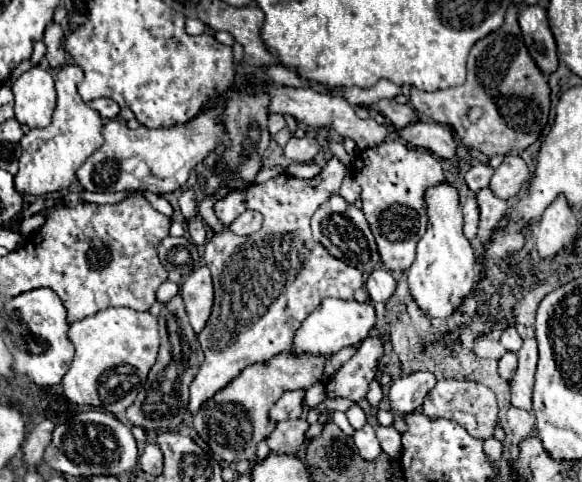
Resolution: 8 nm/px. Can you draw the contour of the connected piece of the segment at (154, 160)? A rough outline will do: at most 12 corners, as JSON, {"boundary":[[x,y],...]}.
{"boundary":[[235,85],[185,125],[119,119],[79,167],[95,193],[163,195],[225,141]]}

